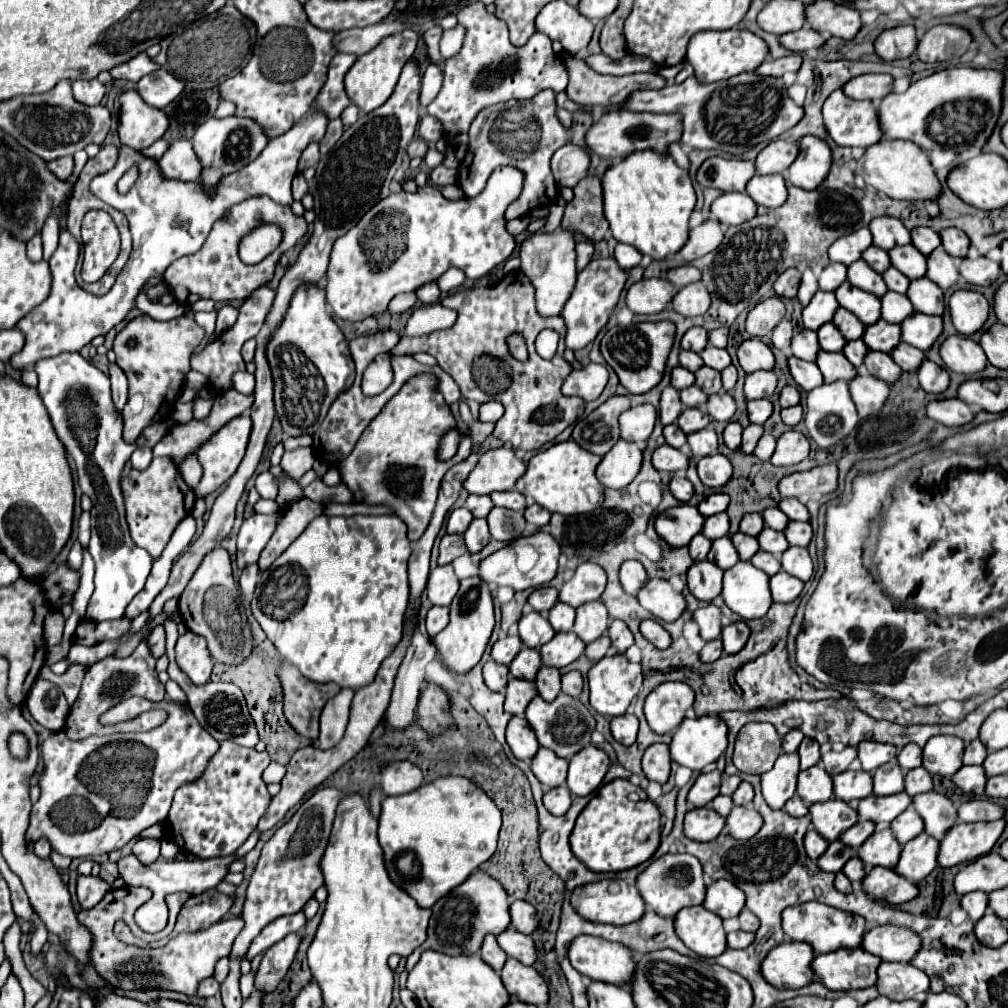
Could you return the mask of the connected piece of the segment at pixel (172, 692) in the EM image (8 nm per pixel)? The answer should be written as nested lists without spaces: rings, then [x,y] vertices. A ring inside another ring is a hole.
[[[168,680],[168,682],[166,682],[166,694],[168,694],[174,702],[178,700],[180,704],[186,704],[186,694],[182,692],[182,688],[180,688],[174,680]]]

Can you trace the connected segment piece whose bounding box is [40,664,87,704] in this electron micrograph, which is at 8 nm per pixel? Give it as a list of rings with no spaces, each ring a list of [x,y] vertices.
[[[74,664],[70,665],[62,676],[56,676],[48,666],[44,666],[44,668],[40,670],[40,678],[56,684],[56,686],[64,692],[68,704],[72,704],[72,702],[78,698],[86,669],[84,665]]]

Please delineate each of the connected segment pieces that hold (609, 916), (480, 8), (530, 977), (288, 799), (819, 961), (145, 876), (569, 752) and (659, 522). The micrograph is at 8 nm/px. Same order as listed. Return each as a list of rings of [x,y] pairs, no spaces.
[[[624,880],[586,884],[570,900],[586,920],[602,924],[630,924],[640,920],[646,910],[638,888]]]
[[[474,2],[458,12],[458,22],[466,26],[466,40],[462,50],[446,60],[444,84],[434,102],[426,108],[444,126],[444,138],[448,144],[468,144],[468,126],[476,114],[490,106],[510,98],[526,100],[538,92],[550,88],[562,92],[568,86],[568,72],[558,54],[552,50],[552,40],[542,32],[536,32],[526,46],[516,48],[508,40],[508,26],[498,16],[486,10],[486,4]]]
[[[508,958],[504,964],[502,982],[514,1002],[546,1006],[550,1000],[546,980],[542,980],[542,976],[532,966],[524,966],[514,958]]]
[[[404,628],[402,640],[400,640],[398,646],[394,648],[394,652],[380,664],[380,670],[378,670],[374,682],[372,682],[372,684],[366,684],[366,686],[362,686],[362,688],[356,690],[354,700],[352,700],[352,708],[350,708],[350,722],[348,722],[346,734],[344,734],[344,738],[342,738],[336,746],[332,746],[332,748],[328,748],[328,750],[320,750],[318,746],[306,746],[306,748],[300,748],[300,750],[292,756],[290,764],[286,766],[288,772],[286,772],[286,776],[284,776],[282,782],[280,782],[282,788],[280,788],[280,792],[278,792],[276,796],[272,796],[266,814],[262,816],[262,820],[260,820],[260,824],[258,824],[258,830],[260,830],[260,832],[266,832],[268,828],[276,826],[276,824],[284,818],[284,814],[286,814],[292,806],[296,806],[296,804],[302,800],[302,796],[304,796],[306,792],[310,792],[312,788],[320,786],[330,774],[334,774],[342,764],[346,764],[350,758],[354,758],[354,756],[368,744],[372,730],[382,722],[384,712],[386,712],[386,708],[388,708],[390,694],[392,694],[392,684],[394,684],[394,676],[396,676],[396,672],[398,672],[398,664],[402,662],[402,652],[406,652],[406,644],[410,644],[410,628]]]
[[[862,948],[836,950],[814,958],[812,968],[822,976],[822,984],[830,990],[854,990],[874,986],[878,980],[878,964],[882,960]]]
[[[130,854],[130,856],[126,856],[126,858],[122,858],[118,862],[118,868],[120,868],[120,876],[122,876],[128,886],[144,886],[150,888],[154,894],[160,894],[160,896],[166,896],[166,894],[172,894],[172,892],[202,894],[204,890],[216,888],[216,884],[224,880],[224,876],[228,874],[230,864],[234,860],[236,860],[236,854],[222,856],[222,858],[210,858],[210,860],[192,860],[192,862],[188,862],[188,860],[182,860],[182,862],[176,862],[176,860],[156,860],[154,864],[144,866],[144,864],[140,864]]]
[[[560,692],[552,702],[546,702],[540,696],[536,696],[526,708],[526,720],[536,732],[540,746],[550,748],[556,756],[566,760],[570,760],[576,752],[580,752],[590,744],[590,734],[596,728],[596,720],[588,712],[588,708],[578,698],[566,696],[564,692]]]
[[[682,504],[678,508],[670,508],[670,510],[662,512],[660,516],[656,516],[654,526],[656,526],[656,532],[672,548],[680,548],[680,546],[688,546],[690,540],[698,532],[702,532],[704,520],[706,518],[698,512],[698,508],[694,508],[690,504]]]

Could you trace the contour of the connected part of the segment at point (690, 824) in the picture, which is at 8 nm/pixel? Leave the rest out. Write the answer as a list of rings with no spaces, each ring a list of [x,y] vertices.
[[[708,806],[694,808],[684,818],[684,834],[696,842],[710,842],[722,832],[724,824],[726,824],[726,818],[722,818],[712,808]]]

